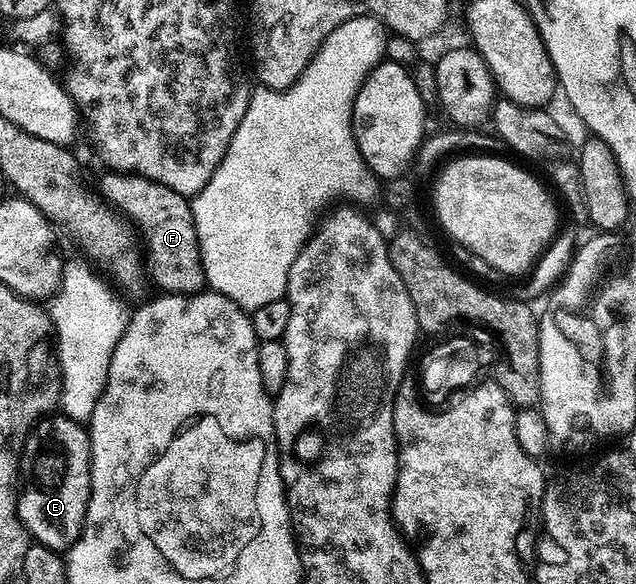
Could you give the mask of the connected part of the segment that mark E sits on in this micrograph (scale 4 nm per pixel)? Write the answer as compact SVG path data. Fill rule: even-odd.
M61 412L43 418L26 437L22 466L24 481L20 486L19 514L31 539L40 546L59 552L69 551L82 534L90 499L90 436L87 427Z

